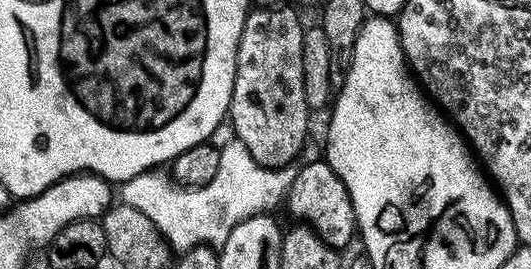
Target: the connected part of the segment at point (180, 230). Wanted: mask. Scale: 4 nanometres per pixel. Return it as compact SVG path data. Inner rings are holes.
M236 141L221 150L221 169L217 169L217 177L213 177L213 181L200 187L185 187L166 170L152 169L126 180L122 184L121 199L133 205L133 209L141 209L141 213L153 221L172 252L182 253L191 247L204 245L218 249L229 233L241 225L241 221L254 215L274 212L274 207L286 200L295 173L294 166L266 167L253 161L249 149Z

